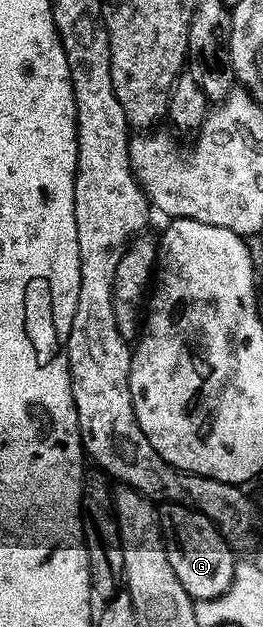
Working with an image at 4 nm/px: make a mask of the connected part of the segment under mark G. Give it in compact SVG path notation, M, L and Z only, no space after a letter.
M180 502L164 503L160 510L161 539L179 584L183 584L190 598L198 602L223 596L233 582L235 554L217 525L207 515L200 514L192 506L182 506Z

